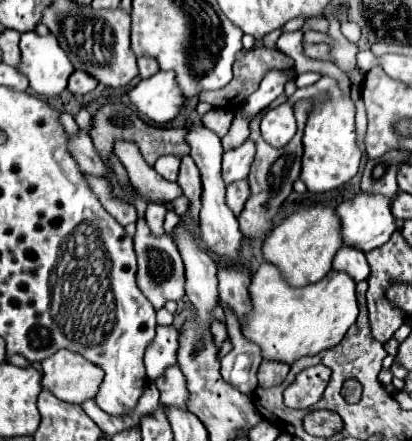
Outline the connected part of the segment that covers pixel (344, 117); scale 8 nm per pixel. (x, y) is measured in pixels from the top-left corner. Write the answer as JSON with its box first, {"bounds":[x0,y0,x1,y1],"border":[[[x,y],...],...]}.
{"bounds":[287,76,361,192],"border":[[[323,76],[309,88],[297,88],[297,92],[287,98],[287,102],[297,102],[301,98],[315,98],[321,94],[329,94],[331,98],[313,108],[303,132],[301,180],[309,192],[329,192],[333,188],[347,184],[357,174],[361,160],[361,150],[357,148],[357,136],[355,136],[355,104],[351,98],[343,94],[335,78]]]}

